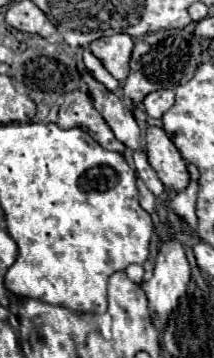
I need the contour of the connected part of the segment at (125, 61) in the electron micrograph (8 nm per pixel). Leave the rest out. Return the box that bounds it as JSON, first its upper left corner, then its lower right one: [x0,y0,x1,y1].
[89,34,133,80]

